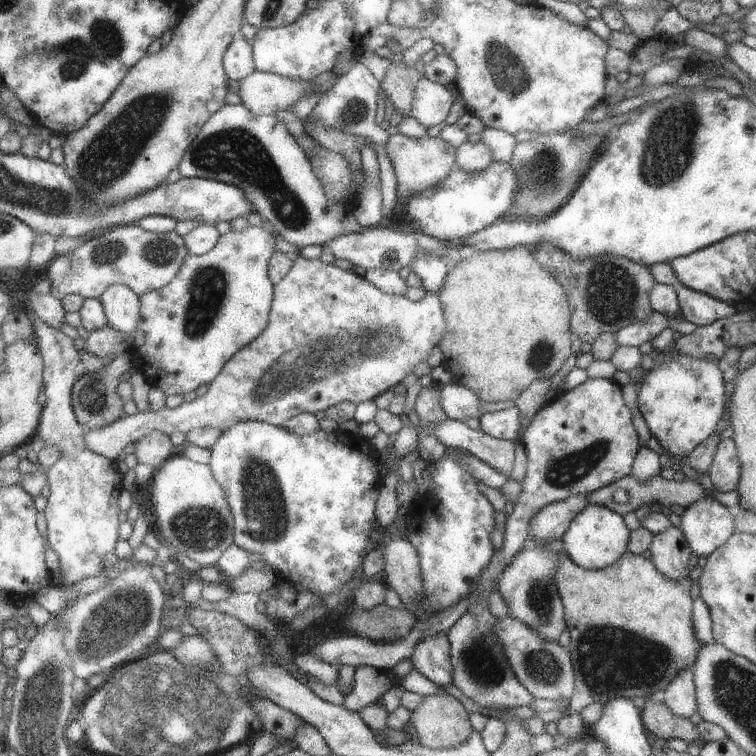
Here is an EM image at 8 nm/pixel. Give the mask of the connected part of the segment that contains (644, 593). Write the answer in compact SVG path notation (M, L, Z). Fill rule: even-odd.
M628 550L615 563L610 566L592 570L578 566L569 556L563 551L557 556L557 565L553 568L553 579L559 592L560 598L564 607L564 618L566 628L570 634L570 644L568 644L569 653L571 656L574 677L574 692L569 700L568 714L581 712L586 706L593 702L606 703L612 699L631 699L642 697L646 698L652 694L659 695L669 686L671 680L677 676L680 669L690 667L695 663L699 648L702 644L696 640L695 634L698 632L693 626L692 609L693 600L690 597L691 578L688 576L679 581L672 581L668 577L660 574L660 571L655 567L655 564L643 555L630 553Z

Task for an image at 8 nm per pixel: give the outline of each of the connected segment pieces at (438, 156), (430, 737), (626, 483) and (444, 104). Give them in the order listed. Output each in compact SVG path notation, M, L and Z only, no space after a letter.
M437 132L420 138L407 137L401 133L392 133L384 143L387 154L397 178L397 192L401 197L420 195L424 189L435 187L455 166L457 148L444 141Z
M445 692L425 696L418 708L412 711L409 728L415 735L415 742L431 749L449 749L465 741L473 731L468 719L468 711L452 695Z
M658 474L648 480L639 481L632 475L626 475L608 486L603 486L594 492L588 493L587 504L605 506L611 511L624 516L628 514L628 512L635 512L638 508L644 506L644 504L648 504L651 507L656 504L658 504L658 506L680 504L686 508L704 496L706 496L704 487L700 485L697 480L690 480L690 478L687 477L685 477L684 481L680 482L674 480L669 481Z
M422 78L415 86L410 114L431 131L438 130L454 104L454 96L446 86Z

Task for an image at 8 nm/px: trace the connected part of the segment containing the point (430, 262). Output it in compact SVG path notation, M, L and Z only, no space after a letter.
M419 253L410 268L423 282L423 289L431 293L439 292L450 269L445 259L428 253Z

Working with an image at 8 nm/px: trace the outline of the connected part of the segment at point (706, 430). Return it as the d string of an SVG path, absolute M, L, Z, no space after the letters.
M666 327L650 341L657 353L657 366L639 384L637 401L651 436L664 450L662 455L684 463L686 456L716 431L716 423L728 408L728 394L722 378L725 366L720 361L693 359L676 353L673 332Z

